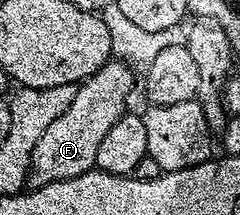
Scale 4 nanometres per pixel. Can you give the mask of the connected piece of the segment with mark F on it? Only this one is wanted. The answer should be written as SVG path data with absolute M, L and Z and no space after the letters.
M116 60L106 62L103 68L99 68L99 72L80 83L75 92L75 100L71 100L67 112L63 112L59 120L47 124L47 132L39 136L39 144L35 144L35 152L31 152L28 185L36 188L59 180L71 180L94 169L99 156L99 144L103 136L107 136L111 124L126 114L125 101L132 90L132 72Z

